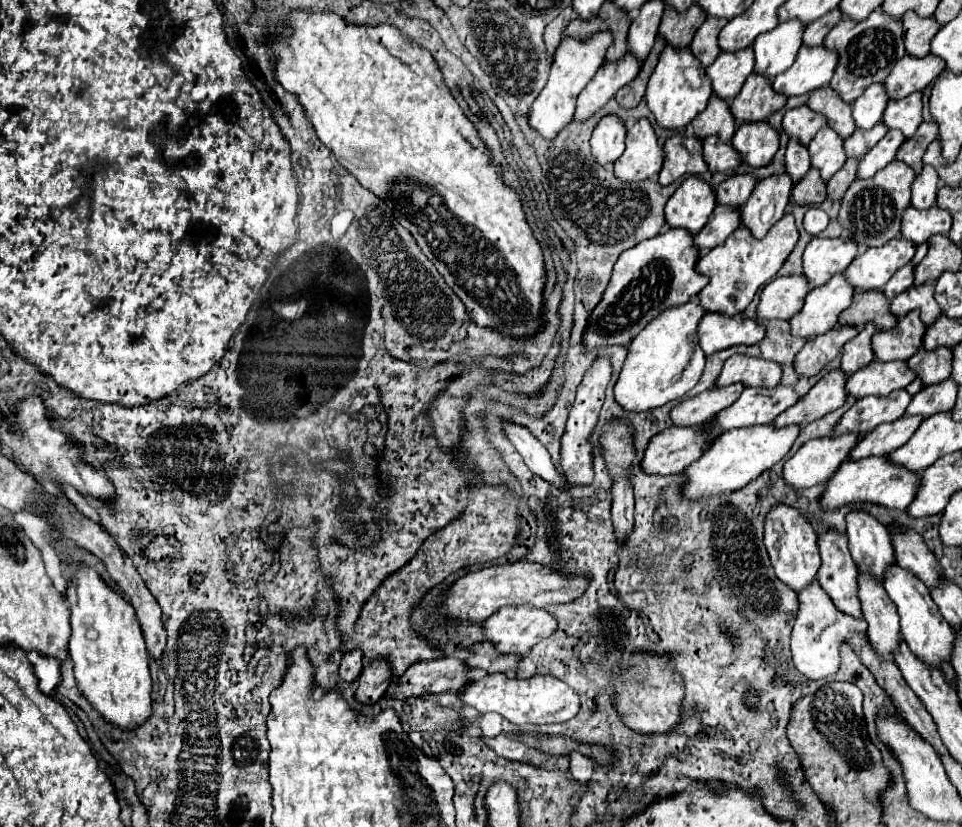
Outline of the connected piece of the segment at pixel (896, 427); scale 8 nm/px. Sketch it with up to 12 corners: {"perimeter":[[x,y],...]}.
{"perimeter":[[902,415],[866,433],[850,459],[890,455],[924,419]]}

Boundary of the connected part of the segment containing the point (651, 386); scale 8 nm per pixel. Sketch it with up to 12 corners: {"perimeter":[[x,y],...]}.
{"perimeter":[[694,297],[652,319],[614,387],[624,411],[676,401],[702,375]]}

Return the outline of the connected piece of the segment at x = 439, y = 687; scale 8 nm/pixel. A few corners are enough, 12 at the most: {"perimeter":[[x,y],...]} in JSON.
{"perimeter":[[454,657],[414,663],[402,685],[414,697],[460,691],[468,665]]}

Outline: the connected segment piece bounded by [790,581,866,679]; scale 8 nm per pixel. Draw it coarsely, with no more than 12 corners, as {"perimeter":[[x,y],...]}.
{"perimeter":[[816,581],[798,593],[792,663],[808,679],[840,667],[866,621],[838,611]]}

